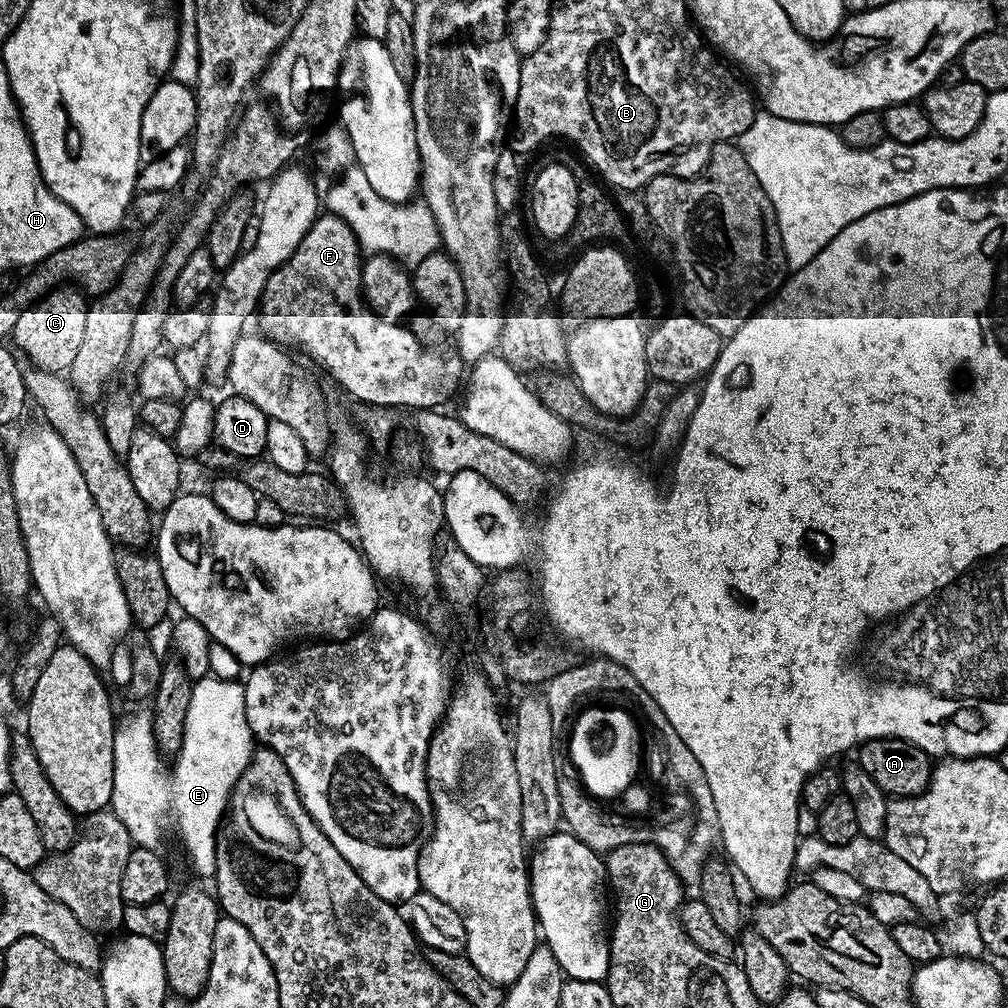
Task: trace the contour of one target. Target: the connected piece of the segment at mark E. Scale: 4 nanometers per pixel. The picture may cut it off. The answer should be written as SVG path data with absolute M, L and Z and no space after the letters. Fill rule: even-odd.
M209 674L192 685L184 741L174 757L176 765L169 780L152 733L151 715L147 711L136 712L117 727L111 811L132 835L133 845L159 849L169 808L176 819L180 840L192 859L193 870L200 876L211 877L216 870L218 829L231 801L232 788L248 769L253 751L254 737L246 722L243 683L239 679L219 680Z

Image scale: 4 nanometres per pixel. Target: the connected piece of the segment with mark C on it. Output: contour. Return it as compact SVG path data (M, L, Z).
M61 286L31 304L18 318L18 322L14 322L11 343L21 353L24 351L28 355L27 359L36 367L47 372L67 373L82 346L82 338L86 338L88 306L85 293L72 286Z

